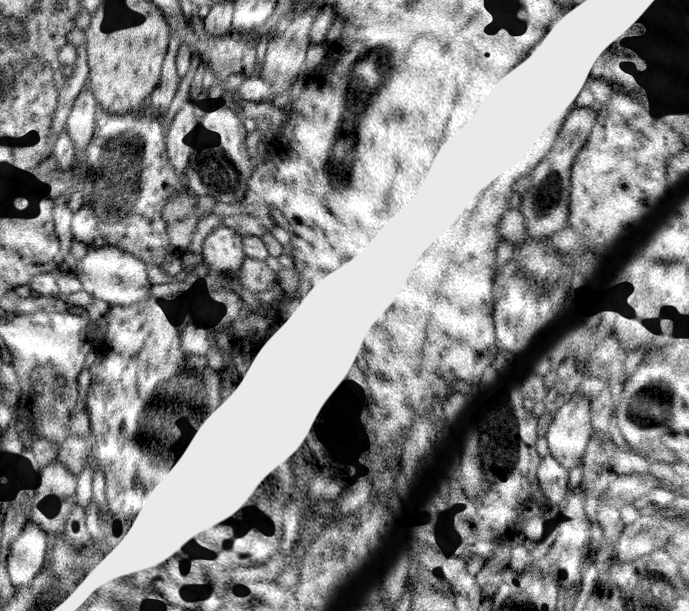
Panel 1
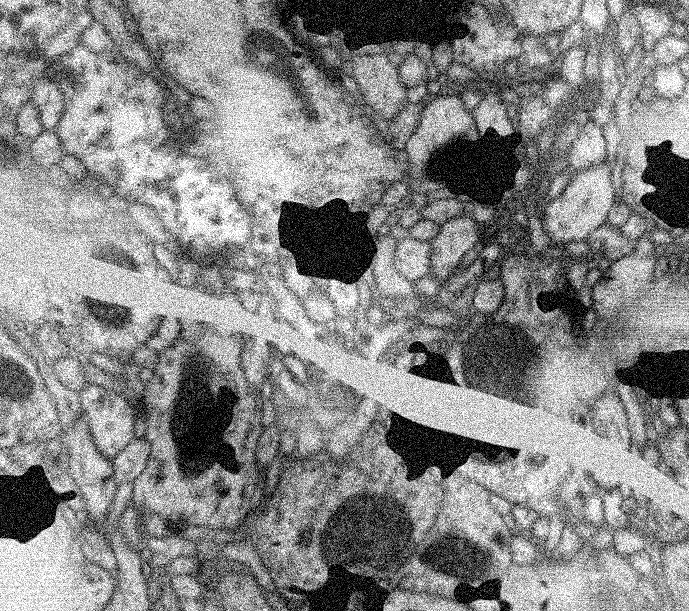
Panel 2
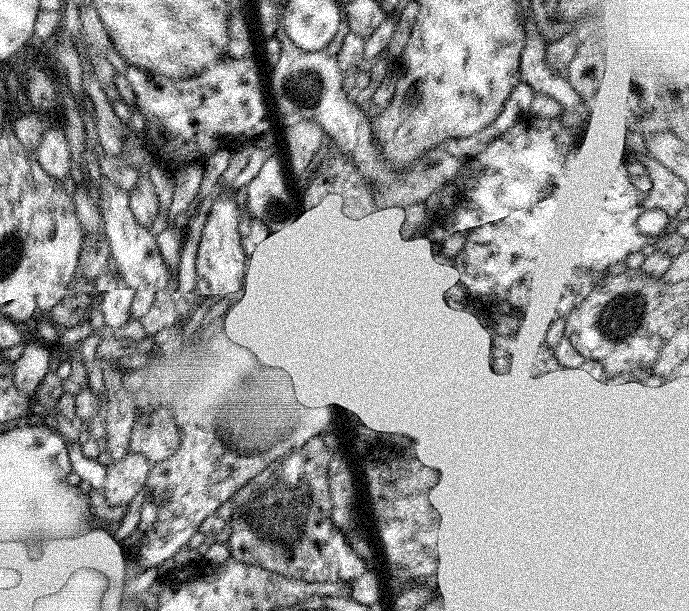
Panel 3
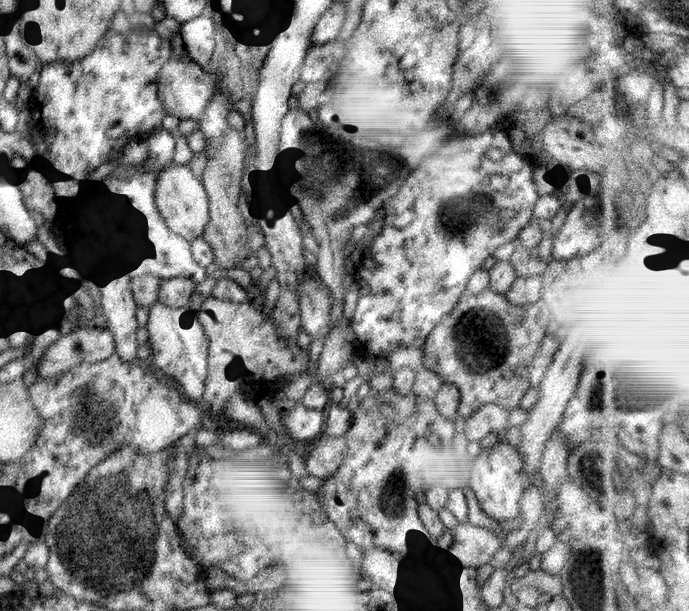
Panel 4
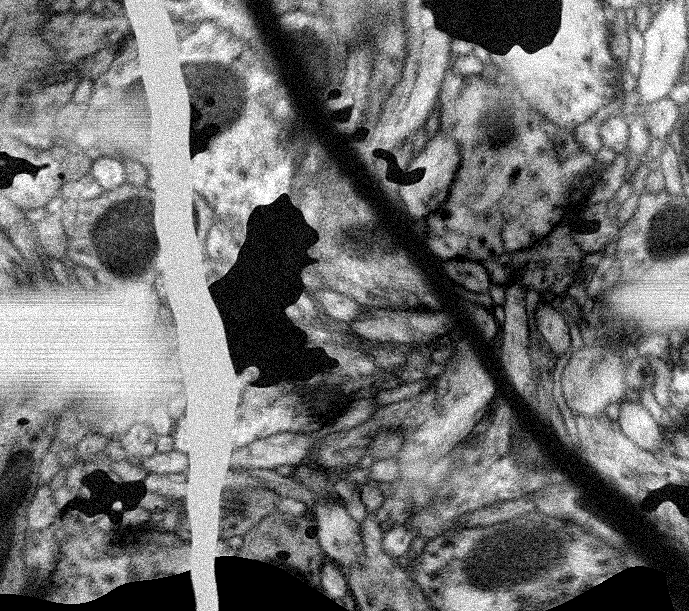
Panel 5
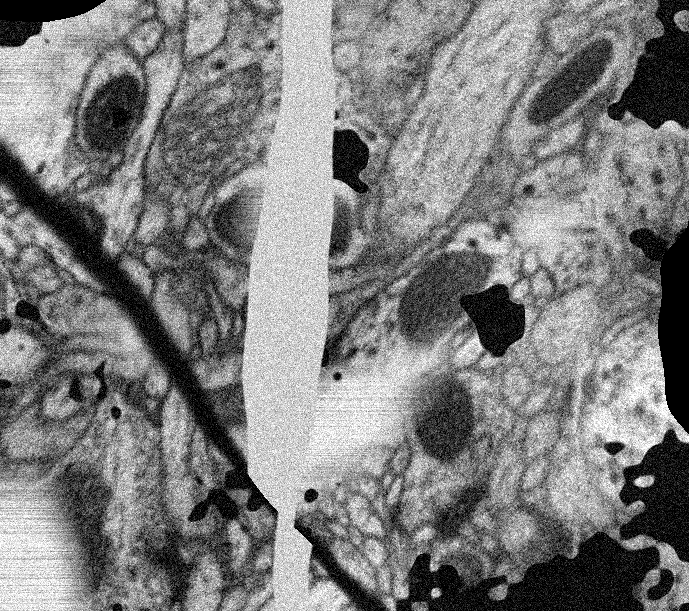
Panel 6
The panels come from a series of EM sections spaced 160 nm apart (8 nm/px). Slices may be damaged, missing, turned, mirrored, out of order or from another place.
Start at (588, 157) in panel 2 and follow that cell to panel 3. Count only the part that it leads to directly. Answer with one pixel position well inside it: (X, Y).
(144, 202)

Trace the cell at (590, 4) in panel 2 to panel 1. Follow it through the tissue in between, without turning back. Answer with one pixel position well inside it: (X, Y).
(81, 123)

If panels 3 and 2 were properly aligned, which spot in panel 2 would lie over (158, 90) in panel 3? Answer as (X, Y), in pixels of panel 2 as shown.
(556, 30)

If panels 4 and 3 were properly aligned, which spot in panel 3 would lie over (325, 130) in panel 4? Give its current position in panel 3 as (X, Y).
(383, 130)

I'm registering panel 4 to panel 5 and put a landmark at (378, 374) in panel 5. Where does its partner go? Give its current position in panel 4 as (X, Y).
(312, 472)

